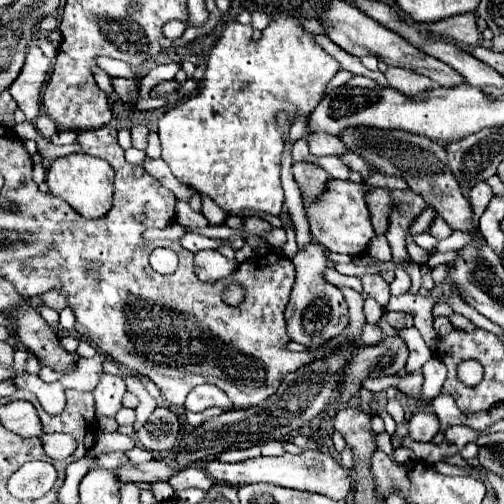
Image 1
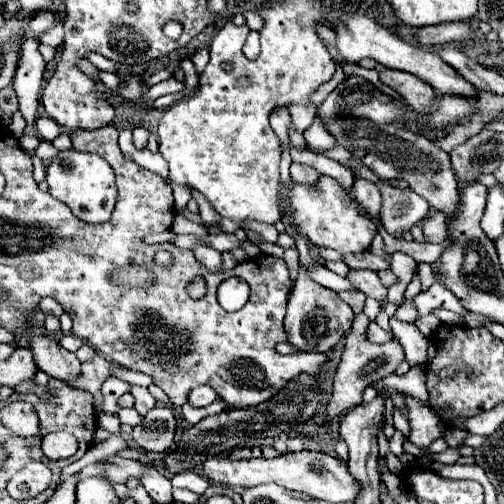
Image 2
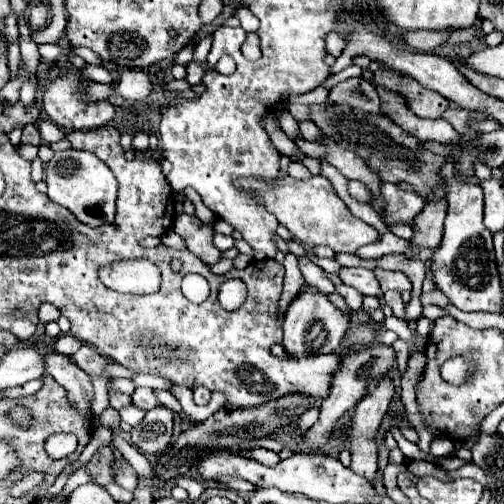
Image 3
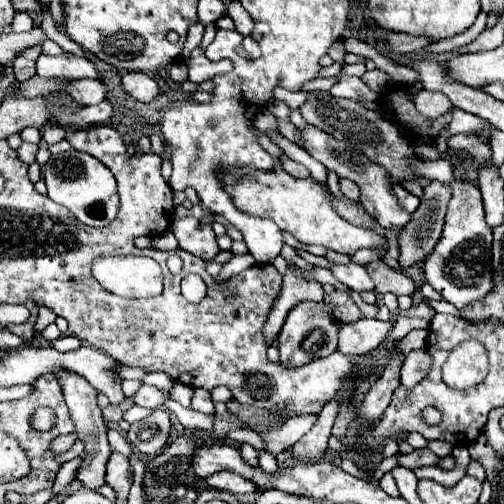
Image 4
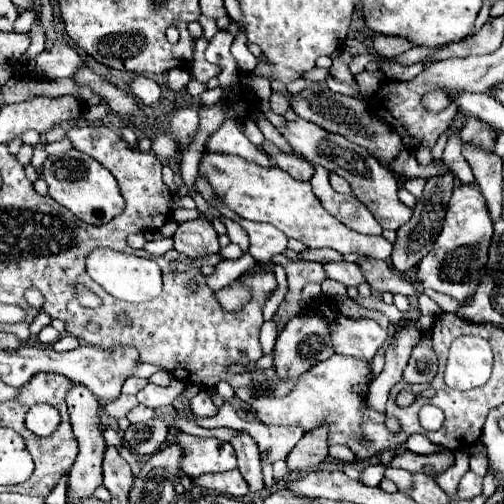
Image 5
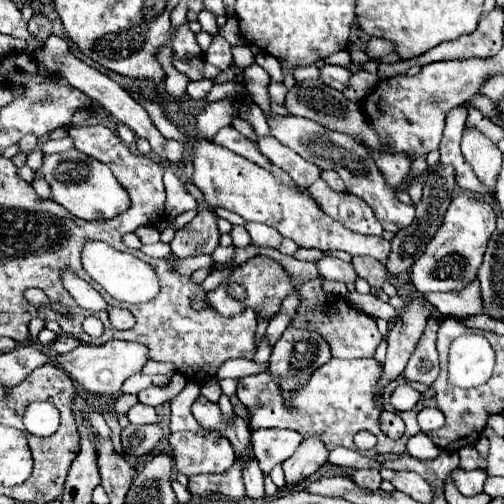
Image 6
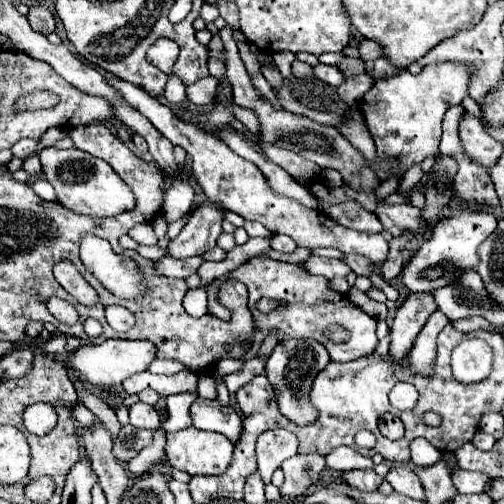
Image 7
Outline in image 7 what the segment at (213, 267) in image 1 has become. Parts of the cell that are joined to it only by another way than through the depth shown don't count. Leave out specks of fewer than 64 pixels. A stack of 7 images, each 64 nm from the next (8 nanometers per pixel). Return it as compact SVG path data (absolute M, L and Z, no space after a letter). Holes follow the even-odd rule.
M206 200L204 204L196 206L192 210L186 226L180 230L180 234L174 240L170 240L168 256L172 256L172 258L202 256L206 250L214 248L218 236L222 234L224 212L226 212L226 208L212 204L212 200Z

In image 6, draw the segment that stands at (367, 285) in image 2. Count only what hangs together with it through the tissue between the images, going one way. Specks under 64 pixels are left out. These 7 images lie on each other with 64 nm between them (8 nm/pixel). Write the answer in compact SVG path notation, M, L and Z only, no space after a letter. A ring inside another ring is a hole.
M324 256L316 260L318 274L326 280L340 280L340 282L354 282L358 276L354 272L354 266L350 262L342 262L332 256Z

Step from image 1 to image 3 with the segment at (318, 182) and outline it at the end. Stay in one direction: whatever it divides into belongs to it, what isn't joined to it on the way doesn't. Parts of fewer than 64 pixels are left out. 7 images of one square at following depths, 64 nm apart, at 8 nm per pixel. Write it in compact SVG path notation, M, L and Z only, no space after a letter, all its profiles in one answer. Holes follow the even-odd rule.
M290 162L290 166L288 166L288 174L290 174L292 178L296 178L296 180L304 180L304 178L310 176L308 168L306 168L302 162Z

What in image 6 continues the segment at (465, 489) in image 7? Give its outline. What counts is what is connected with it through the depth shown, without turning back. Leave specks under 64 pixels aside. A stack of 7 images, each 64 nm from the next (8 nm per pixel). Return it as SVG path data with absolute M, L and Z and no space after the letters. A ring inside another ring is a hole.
M456 468L452 472L452 480L456 480L456 488L464 496L476 496L482 492L482 486L486 482L486 472L484 470L460 470Z

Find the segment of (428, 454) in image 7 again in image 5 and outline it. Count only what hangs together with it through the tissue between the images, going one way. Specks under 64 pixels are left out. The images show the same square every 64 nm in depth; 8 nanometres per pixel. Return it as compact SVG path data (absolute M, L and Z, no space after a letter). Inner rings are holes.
M410 436L406 440L406 448L414 454L420 454L420 456L428 456L428 454L436 454L438 452L438 446L432 444L426 436Z

